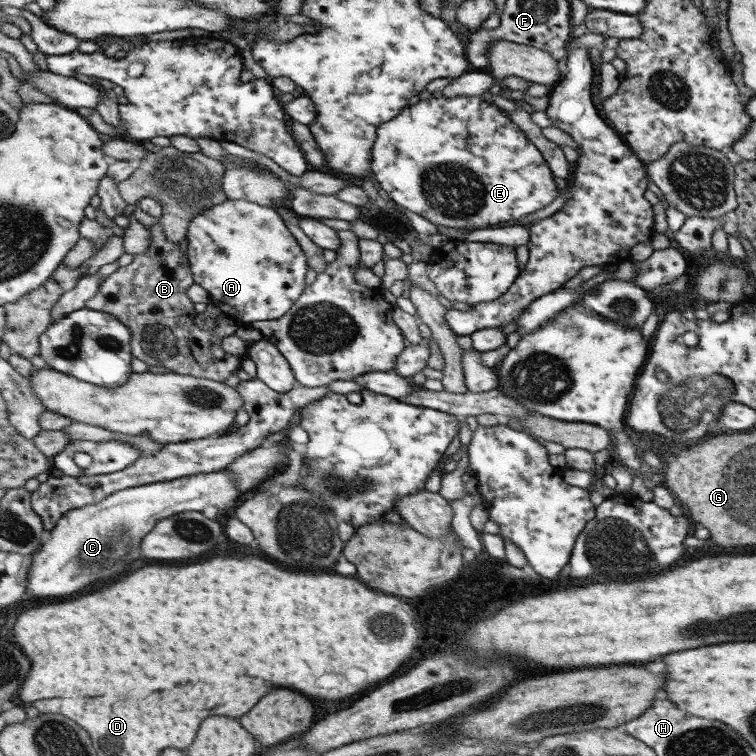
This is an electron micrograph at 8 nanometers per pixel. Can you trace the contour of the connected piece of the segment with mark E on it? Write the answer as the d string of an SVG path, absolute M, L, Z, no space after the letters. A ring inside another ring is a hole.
M456 96L455 98L429 97L429 99L419 99L416 104L406 104L391 120L380 124L375 132L374 141L371 147L370 171L372 178L381 190L384 190L391 201L399 206L403 206L409 212L415 212L434 225L447 226L447 228L473 228L482 229L486 226L495 226L499 222L515 220L525 214L531 214L539 208L547 206L555 197L559 196L559 189L553 183L553 175L547 163L537 148L525 137L523 132L514 125L515 119L508 118L507 113L497 108L491 103L486 103L481 96Z

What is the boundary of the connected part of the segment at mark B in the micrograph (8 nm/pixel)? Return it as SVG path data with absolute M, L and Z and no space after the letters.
M152 224L147 228L150 232L150 242L145 253L133 255L131 264L118 267L113 274L103 279L97 294L87 300L83 308L115 316L115 319L129 331L130 353L148 366L162 366L172 373L191 375L214 382L225 381L240 369L242 357L223 352L219 346L221 338L215 336L208 326L202 328L194 326L196 312L193 303L186 296L186 289L194 284L187 254L179 252L179 244L166 239L158 224Z

